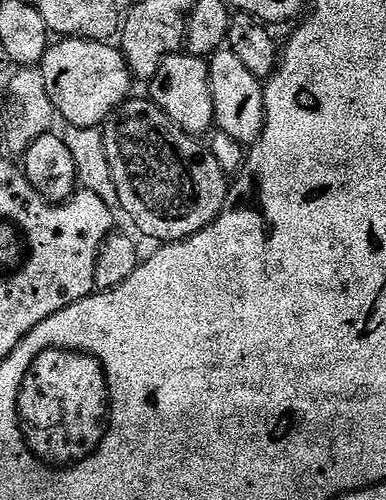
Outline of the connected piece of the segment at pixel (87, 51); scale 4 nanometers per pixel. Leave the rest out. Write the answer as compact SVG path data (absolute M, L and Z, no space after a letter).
M63 38L56 44L48 45L41 63L41 71L45 80L45 90L51 97L58 117L67 121L68 127L90 126L102 127L111 113L124 102L128 101L133 83L133 75L127 67L127 59L123 57L122 49L111 47L107 42L91 42L88 38Z

